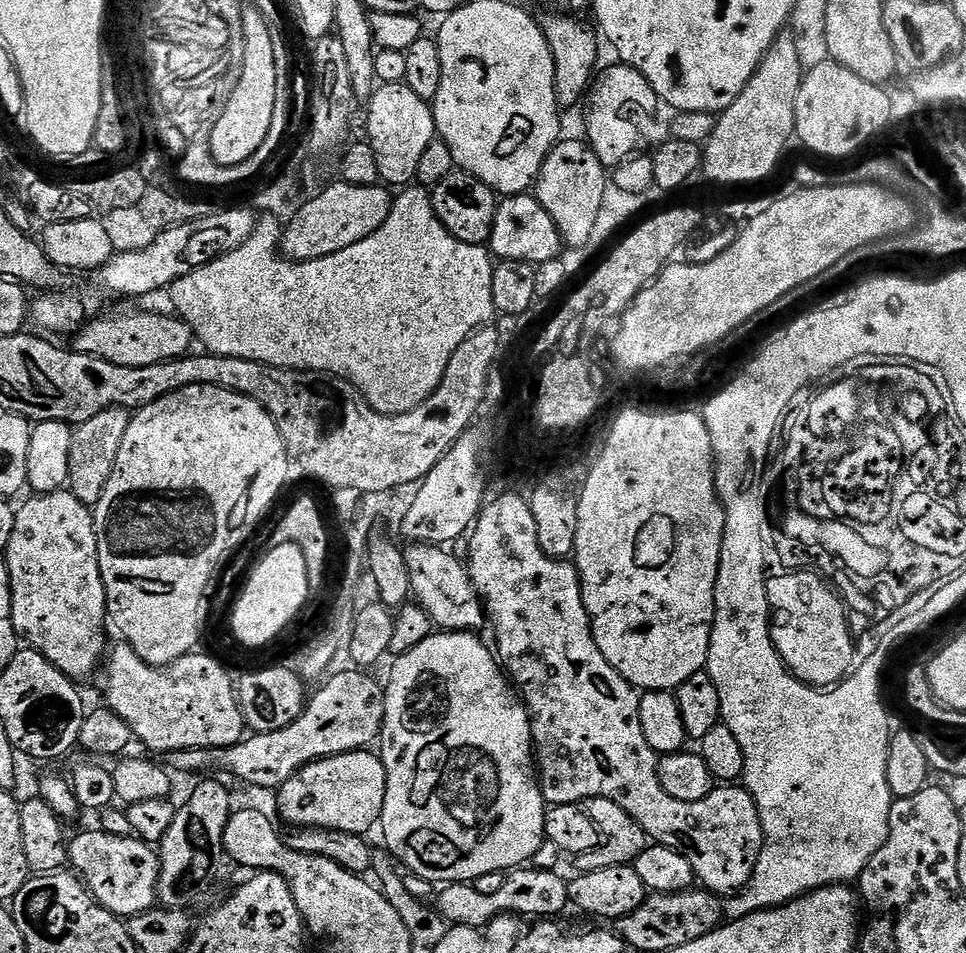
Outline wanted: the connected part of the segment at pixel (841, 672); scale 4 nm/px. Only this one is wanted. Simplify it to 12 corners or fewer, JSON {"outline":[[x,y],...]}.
{"outline":[[820,577],[768,583],[772,641],[821,690],[848,673],[854,635]]}

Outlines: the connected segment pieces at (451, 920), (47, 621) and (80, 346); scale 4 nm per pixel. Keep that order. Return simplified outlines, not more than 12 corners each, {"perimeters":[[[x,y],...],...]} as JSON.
{"perimeters":[[[511,869],[495,894],[441,887],[449,925],[483,929],[496,916],[556,918],[569,907],[559,871]],[[16,508],[12,625],[73,682],[109,623],[96,517]],[[172,314],[100,316],[75,351],[114,366],[154,366],[193,351]]]}

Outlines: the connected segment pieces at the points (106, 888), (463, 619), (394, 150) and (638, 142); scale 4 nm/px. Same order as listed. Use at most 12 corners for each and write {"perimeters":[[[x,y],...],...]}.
{"perimeters":[[[103,830],[71,837],[68,864],[121,918],[157,903],[157,849]],[[409,543],[415,603],[437,629],[475,633],[486,609],[465,561]],[[405,84],[367,101],[385,185],[408,186],[437,139],[429,101]],[[613,64],[584,99],[584,136],[606,168],[648,142],[660,107],[642,74]]]}

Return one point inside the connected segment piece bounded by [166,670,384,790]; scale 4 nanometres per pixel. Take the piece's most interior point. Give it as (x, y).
(345, 715)

